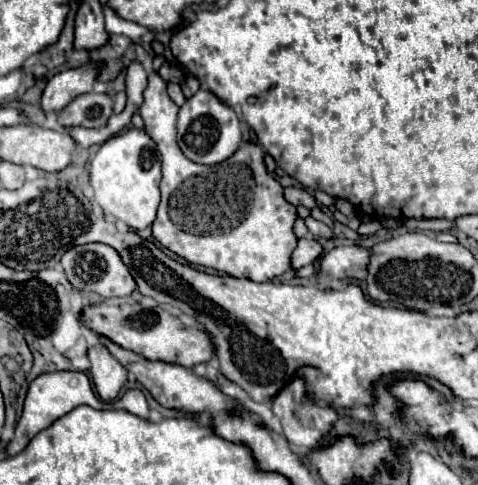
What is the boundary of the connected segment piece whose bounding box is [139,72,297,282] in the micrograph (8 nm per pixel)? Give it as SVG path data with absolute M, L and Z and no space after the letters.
M149 74L149 86L145 90L145 102L139 114L145 120L145 132L157 144L161 152L163 180L161 180L161 204L157 218L153 222L153 238L169 248L173 254L185 258L191 264L213 268L235 278L247 278L253 282L267 282L283 272L287 272L289 256L297 246L297 236L293 234L293 224L297 220L297 208L289 204L283 196L283 186L267 172L263 148L255 142L243 142L237 152L215 166L203 166L191 162L177 143L177 115L179 106L169 98L165 80L157 74Z

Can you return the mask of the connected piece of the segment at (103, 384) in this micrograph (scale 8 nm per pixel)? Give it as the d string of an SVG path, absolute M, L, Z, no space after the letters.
M103 344L89 348L89 360L91 360L89 374L95 382L97 394L105 402L115 400L127 382L127 370L119 364L117 358L109 354L109 350Z

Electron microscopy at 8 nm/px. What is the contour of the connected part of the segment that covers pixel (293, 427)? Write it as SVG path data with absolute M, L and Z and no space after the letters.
M295 376L275 398L273 398L273 414L281 418L285 436L291 444L303 446L303 448L313 448L319 444L319 438L323 438L331 424L337 420L337 412L331 406L319 404L309 398L307 394L307 382L303 376Z

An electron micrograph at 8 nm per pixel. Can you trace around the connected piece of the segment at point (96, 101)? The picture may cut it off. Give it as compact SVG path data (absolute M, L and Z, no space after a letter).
M83 94L77 96L63 112L59 114L59 124L65 128L83 126L83 128L101 128L107 124L113 114L113 100L107 94Z

